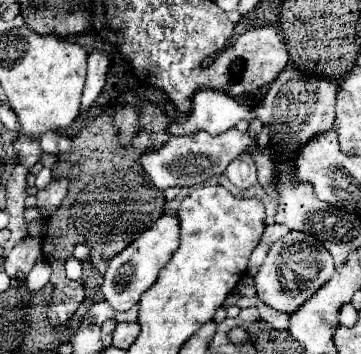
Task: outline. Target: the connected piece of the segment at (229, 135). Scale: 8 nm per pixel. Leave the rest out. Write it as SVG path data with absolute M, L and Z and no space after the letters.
M230 128L230 130L226 130L224 134L218 134L218 136L210 136L206 132L196 132L196 134L188 134L188 136L170 138L160 148L144 150L144 154L140 156L140 164L148 172L154 186L160 188L160 190L174 188L174 186L188 188L188 186L194 186L194 184L200 184L200 182L208 180L210 176L224 174L226 166L236 156L240 156L242 152L252 154L252 158L256 162L256 168L258 168L258 174L260 174L260 184L264 188L268 188L272 184L272 180L274 180L274 156L272 156L272 150L266 148L264 152L260 152L254 136L248 134L248 132L242 134L236 128Z

